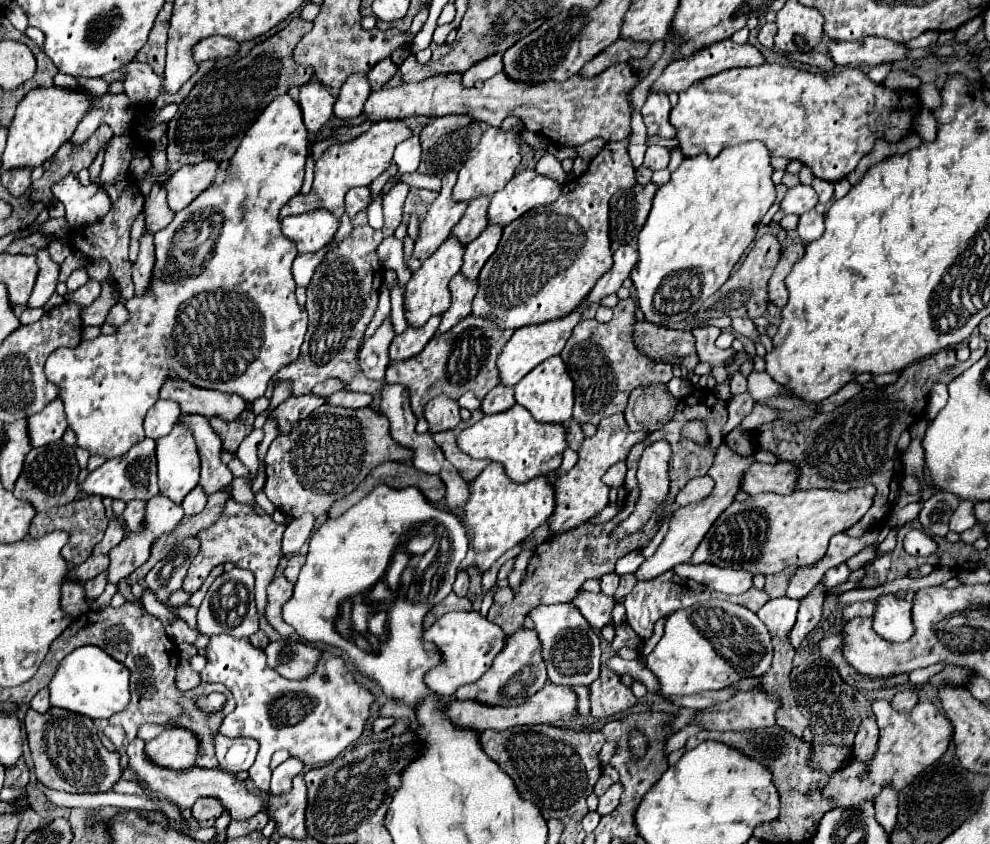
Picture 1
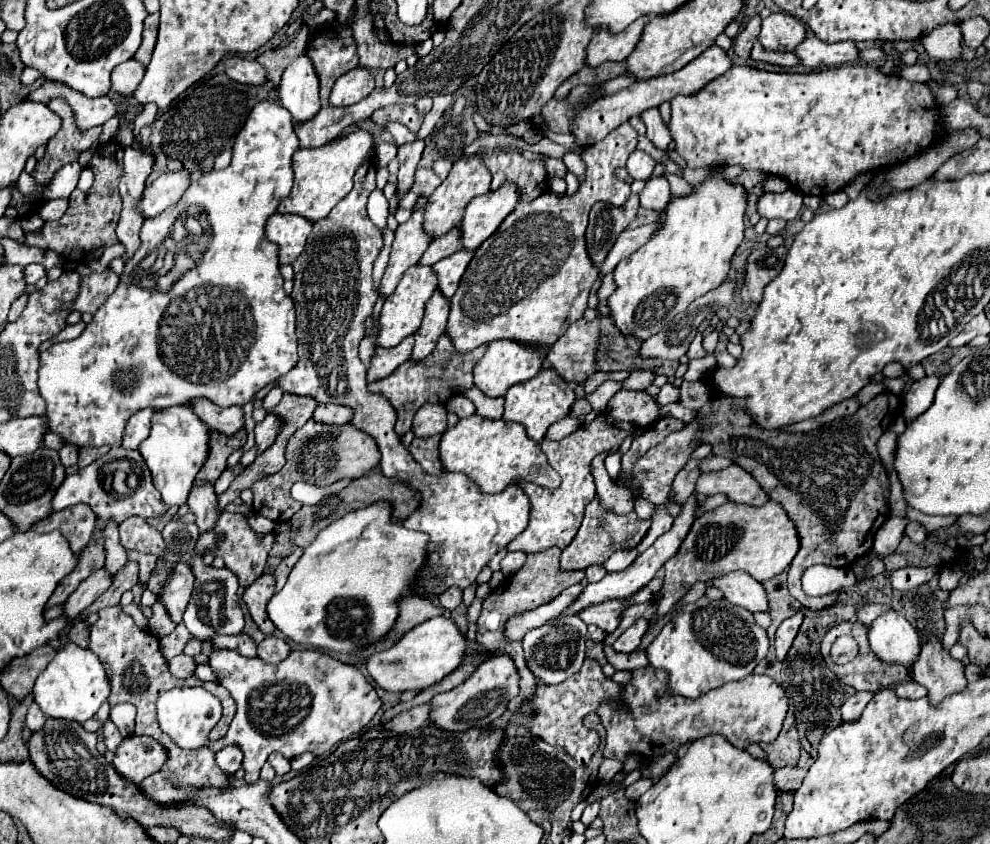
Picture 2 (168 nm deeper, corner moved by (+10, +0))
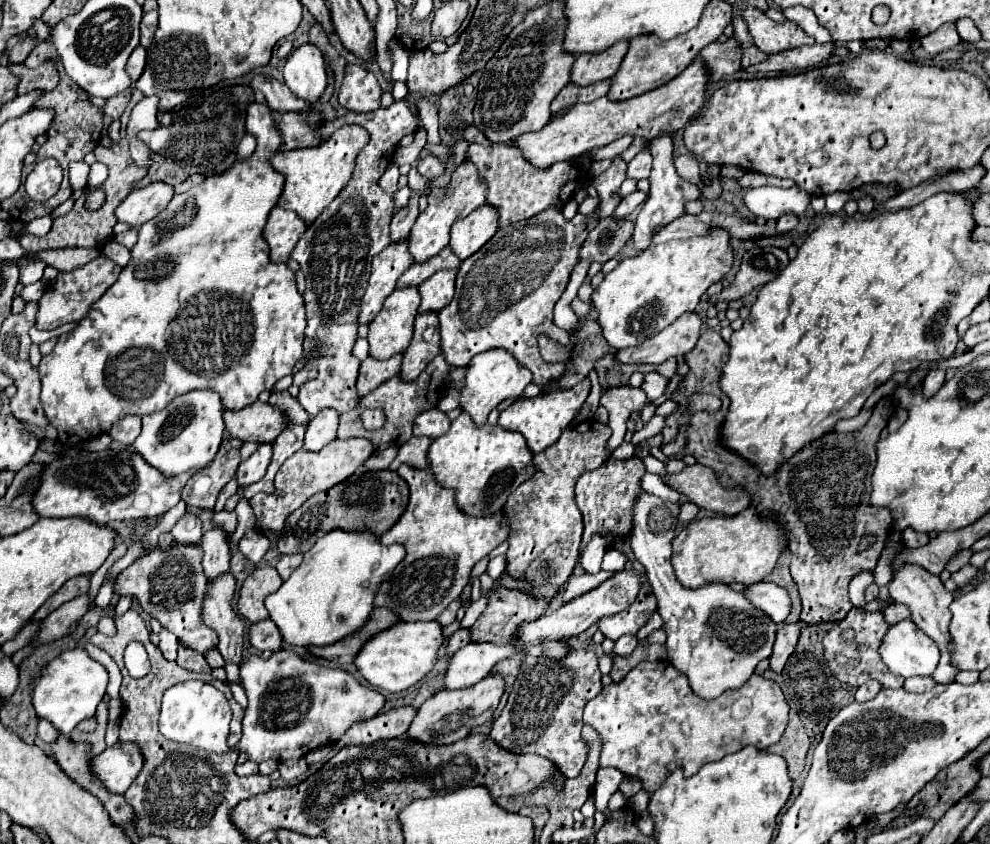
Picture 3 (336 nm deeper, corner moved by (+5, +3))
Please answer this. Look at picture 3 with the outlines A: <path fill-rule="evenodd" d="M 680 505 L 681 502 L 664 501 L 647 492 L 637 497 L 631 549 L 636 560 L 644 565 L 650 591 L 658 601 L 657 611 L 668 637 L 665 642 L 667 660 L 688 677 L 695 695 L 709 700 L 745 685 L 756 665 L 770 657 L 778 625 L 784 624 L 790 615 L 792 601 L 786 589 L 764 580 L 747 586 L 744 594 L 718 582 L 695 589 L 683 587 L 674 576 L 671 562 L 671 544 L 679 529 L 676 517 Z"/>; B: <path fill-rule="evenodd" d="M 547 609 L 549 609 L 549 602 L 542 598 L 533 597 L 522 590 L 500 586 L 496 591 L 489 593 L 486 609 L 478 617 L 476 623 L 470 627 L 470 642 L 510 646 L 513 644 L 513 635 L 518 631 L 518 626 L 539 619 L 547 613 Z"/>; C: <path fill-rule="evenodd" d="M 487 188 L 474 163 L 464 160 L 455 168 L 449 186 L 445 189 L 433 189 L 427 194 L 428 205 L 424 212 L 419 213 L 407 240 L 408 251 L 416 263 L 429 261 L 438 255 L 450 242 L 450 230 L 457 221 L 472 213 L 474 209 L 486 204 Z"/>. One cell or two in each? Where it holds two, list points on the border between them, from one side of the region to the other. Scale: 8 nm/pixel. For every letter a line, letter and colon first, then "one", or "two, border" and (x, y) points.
A: two, border (744, 593), (751, 604), (765, 612), (777, 625)
B: one
C: one

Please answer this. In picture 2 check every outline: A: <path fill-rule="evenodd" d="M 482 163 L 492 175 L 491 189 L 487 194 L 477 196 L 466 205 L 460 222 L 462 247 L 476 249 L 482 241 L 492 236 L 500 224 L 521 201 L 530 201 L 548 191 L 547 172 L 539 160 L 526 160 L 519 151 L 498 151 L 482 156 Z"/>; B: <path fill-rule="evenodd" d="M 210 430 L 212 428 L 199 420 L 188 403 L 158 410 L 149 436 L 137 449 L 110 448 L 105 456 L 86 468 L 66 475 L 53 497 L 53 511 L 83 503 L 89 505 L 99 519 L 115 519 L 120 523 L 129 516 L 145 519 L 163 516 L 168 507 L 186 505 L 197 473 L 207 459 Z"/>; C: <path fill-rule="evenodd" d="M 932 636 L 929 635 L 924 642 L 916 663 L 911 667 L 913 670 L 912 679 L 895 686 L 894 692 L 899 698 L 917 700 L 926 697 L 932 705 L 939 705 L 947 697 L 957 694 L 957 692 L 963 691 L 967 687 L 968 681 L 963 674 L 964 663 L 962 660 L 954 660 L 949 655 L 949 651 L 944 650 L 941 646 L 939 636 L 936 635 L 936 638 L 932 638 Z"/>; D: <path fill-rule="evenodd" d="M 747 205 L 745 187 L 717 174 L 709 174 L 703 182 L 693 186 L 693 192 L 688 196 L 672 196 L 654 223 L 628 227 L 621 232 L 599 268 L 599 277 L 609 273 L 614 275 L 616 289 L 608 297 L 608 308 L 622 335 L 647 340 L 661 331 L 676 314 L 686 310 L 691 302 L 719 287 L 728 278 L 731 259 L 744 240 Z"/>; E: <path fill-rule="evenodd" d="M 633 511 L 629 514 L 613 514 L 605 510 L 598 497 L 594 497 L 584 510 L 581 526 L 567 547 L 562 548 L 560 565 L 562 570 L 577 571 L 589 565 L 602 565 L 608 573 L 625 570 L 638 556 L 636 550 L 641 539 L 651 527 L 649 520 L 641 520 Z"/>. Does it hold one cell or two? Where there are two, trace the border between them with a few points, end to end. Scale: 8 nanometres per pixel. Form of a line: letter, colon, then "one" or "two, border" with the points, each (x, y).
A: two, border (491, 189), (496, 189), (504, 182), (512, 182), (521, 191), (522, 200)
B: two, border (137, 449), (151, 474), (152, 484), (167, 507)
C: two, border (912, 679), (920, 683), (927, 690), (926, 696)
D: two, border (654, 223), (653, 230), (646, 240), (639, 248), (625, 257), (614, 268), (612, 273)
E: two, border (635, 549), (615, 551), (601, 564)

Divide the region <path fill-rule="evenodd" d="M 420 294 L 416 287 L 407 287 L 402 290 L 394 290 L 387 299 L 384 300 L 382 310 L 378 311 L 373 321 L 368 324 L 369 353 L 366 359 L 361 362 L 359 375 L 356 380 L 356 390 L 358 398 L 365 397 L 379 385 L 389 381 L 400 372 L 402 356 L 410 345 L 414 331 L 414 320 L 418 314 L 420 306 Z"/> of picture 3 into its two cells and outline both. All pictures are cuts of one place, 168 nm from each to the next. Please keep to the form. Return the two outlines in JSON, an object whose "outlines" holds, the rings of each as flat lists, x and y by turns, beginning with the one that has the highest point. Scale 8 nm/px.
{"outlines":[[[407,287,402,290,394,290,387,299,384,300,382,310,378,311,373,321,368,324,368,356,384,361,396,354,403,354,408,345,414,331,414,320,418,314,420,306,420,294,416,287]],[[396,354,384,361,379,361,379,359,370,356,364,359,361,362,356,380,358,398,365,397,365,395,377,389,379,385,398,375,402,364,402,356,403,354]]]}

